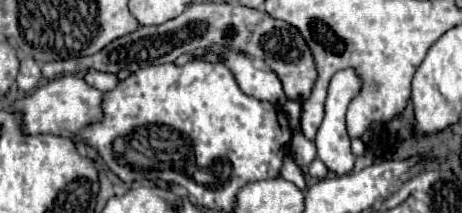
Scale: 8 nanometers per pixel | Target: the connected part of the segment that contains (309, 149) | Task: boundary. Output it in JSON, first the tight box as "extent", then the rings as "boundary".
{"extent":[291,130,315,166],"boundary":[[[297,130],[293,134],[293,140],[291,140],[291,156],[295,158],[295,162],[299,166],[309,166],[315,158],[315,144],[311,140],[307,140],[301,130]]]}

